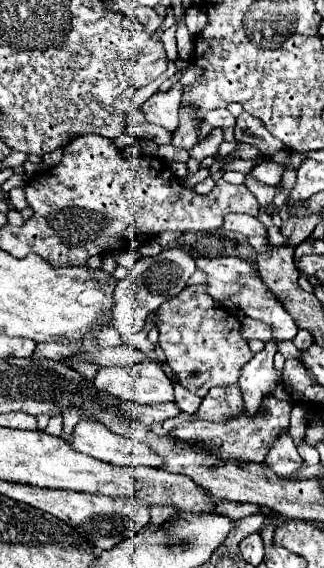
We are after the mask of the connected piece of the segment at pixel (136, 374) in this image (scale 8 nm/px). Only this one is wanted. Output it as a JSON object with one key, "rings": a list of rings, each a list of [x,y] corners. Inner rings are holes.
{"rings":[[[158,361],[136,363],[132,367],[102,367],[94,385],[96,389],[104,389],[124,401],[144,405],[174,401],[172,381]]]}

